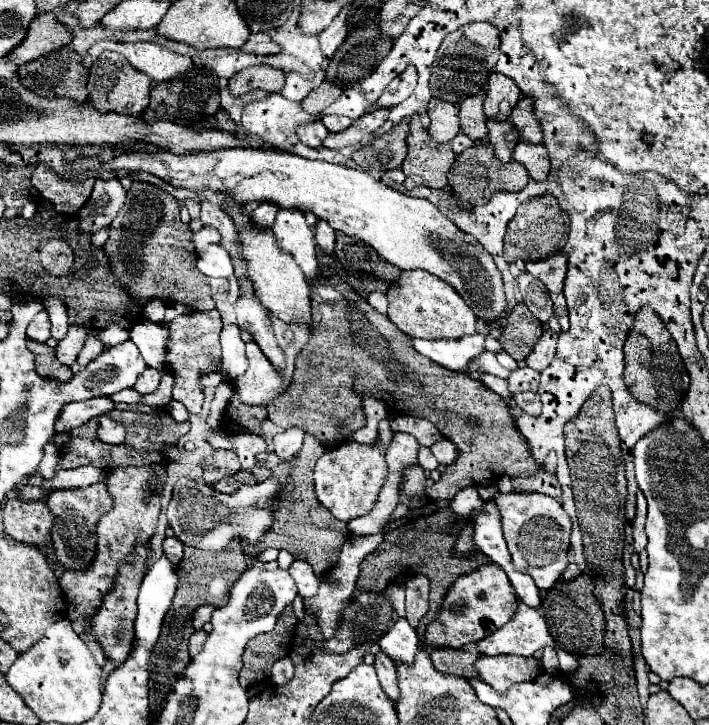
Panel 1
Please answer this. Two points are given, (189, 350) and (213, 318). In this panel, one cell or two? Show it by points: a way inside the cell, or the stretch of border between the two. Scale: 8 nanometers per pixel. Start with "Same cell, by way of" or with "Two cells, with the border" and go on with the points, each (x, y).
Same cell, by way of (199, 330)

